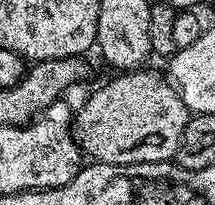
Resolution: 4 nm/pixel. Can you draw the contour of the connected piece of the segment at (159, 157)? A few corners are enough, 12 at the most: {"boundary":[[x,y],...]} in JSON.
{"boundary":[[126,71],[77,106],[87,158],[170,161],[191,119],[169,80]]}

